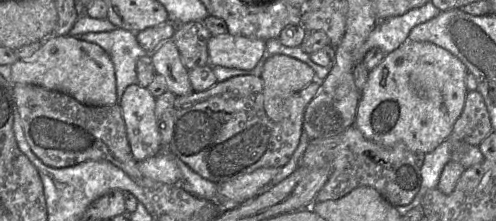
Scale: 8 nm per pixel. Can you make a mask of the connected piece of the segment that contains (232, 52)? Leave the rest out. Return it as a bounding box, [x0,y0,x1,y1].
[207,32,266,70]

